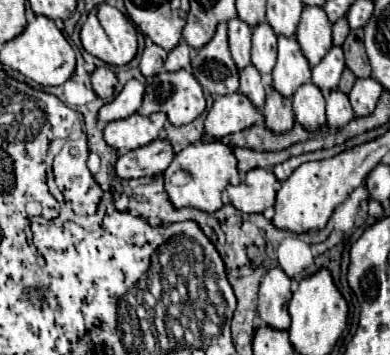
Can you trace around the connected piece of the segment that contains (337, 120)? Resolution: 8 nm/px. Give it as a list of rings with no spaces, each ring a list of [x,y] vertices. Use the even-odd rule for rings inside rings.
[[[335,88],[331,90],[331,94],[325,96],[325,100],[327,100],[327,126],[331,130],[337,130],[353,120],[355,114],[351,110],[351,102],[345,92]]]

